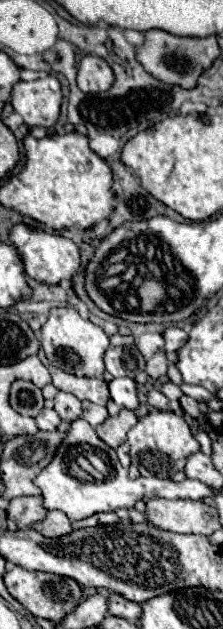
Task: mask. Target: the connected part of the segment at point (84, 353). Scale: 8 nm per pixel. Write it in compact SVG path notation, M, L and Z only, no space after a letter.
M59 307L51 309L47 323L41 329L41 347L47 355L47 359L73 375L85 375L85 377L103 377L105 365L103 365L103 353L109 349L109 337L105 331L91 323L89 319L83 319L77 309L73 307Z

